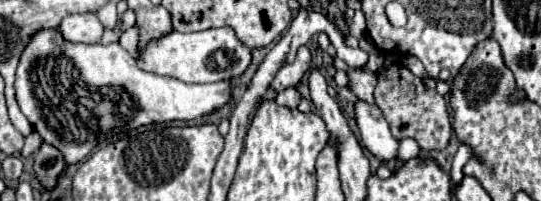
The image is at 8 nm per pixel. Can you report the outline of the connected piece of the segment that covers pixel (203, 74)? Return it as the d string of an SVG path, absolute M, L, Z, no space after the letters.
M135 25L121 33L119 43L131 53L131 57L135 57L137 65L143 71L175 77L185 83L213 83L221 79L233 79L239 77L251 63L251 49L247 49L229 27L207 29L197 33L171 31L163 37L157 37L155 41L149 41L143 49L139 49L139 27Z

